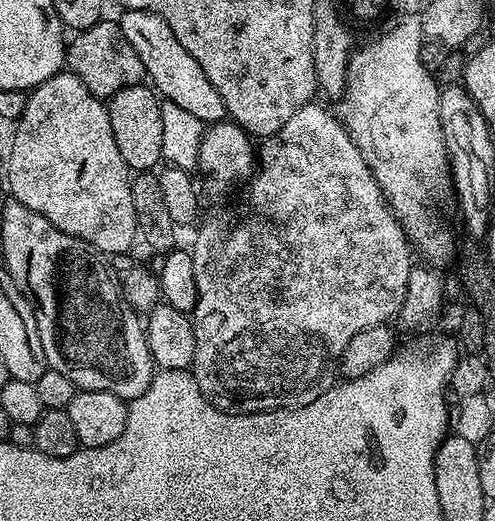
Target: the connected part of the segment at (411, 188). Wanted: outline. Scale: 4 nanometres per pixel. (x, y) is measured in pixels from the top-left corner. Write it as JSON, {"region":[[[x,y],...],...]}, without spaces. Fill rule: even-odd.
{"region":[[[411,27],[399,28],[398,32],[385,33],[378,38],[372,39],[372,44],[364,43],[358,51],[352,51],[347,61],[347,79],[345,85],[345,93],[347,92],[347,120],[345,119],[345,127],[351,141],[357,146],[357,150],[365,158],[365,162],[369,166],[369,170],[373,174],[373,178],[379,184],[379,189],[383,191],[383,195],[391,209],[395,213],[400,224],[403,225],[410,243],[414,245],[419,252],[427,260],[432,260],[435,264],[447,264],[456,255],[455,252],[455,236],[451,233],[451,228],[447,225],[447,220],[443,217],[443,212],[439,207],[443,204],[446,196],[450,197],[453,192],[453,181],[451,178],[451,165],[447,159],[447,143],[443,137],[441,130],[441,118],[439,117],[439,93],[441,88],[436,83],[433,72],[429,67],[421,66],[420,61],[416,60],[416,31]]]}

